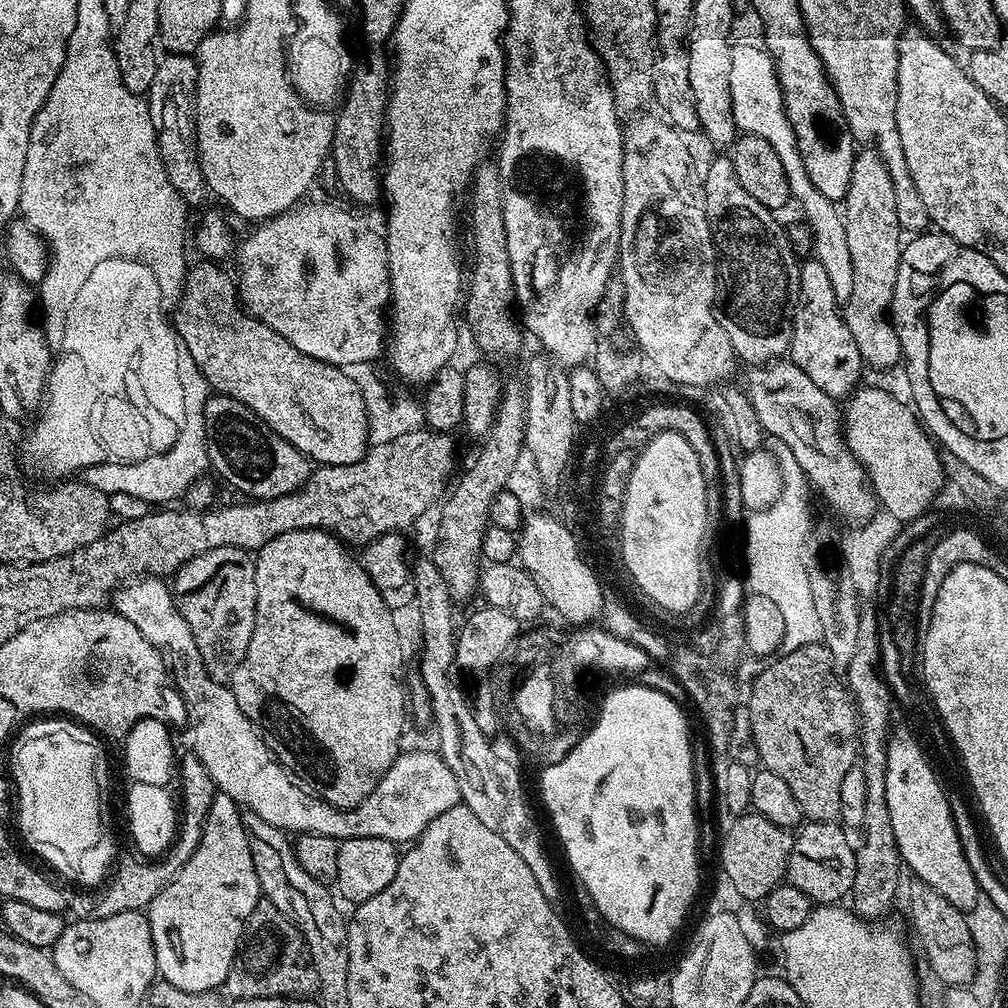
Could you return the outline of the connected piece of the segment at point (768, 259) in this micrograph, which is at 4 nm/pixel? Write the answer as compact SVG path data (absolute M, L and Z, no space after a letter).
M731 155L716 156L708 164L708 169L703 169L703 186L705 196L705 212L709 222L709 230L712 235L713 246L716 248L716 274L718 277L718 315L721 326L724 328L732 346L735 355L739 361L746 361L747 365L755 366L758 364L771 363L773 360L781 359L790 349L792 343L792 326L790 321L790 301L794 296L794 273L798 268L798 256L794 251L787 231L775 220L773 209L762 206L762 202L750 198L746 190L738 182L738 174L734 174Z

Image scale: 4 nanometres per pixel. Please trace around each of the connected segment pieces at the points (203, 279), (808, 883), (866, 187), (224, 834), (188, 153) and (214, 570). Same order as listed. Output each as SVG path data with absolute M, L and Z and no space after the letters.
M207 258L187 269L180 301L176 304L176 313L171 313L170 323L178 335L180 342L190 350L194 358L194 366L198 366L206 378L213 393L229 396L242 402L270 430L274 430L286 442L290 442L309 461L323 466L333 464L342 466L350 462L358 462L370 447L366 402L362 391L343 373L342 368L327 364L318 358L304 356L282 334L274 334L270 326L263 324L254 316L247 315L238 295L238 284L223 272L219 263Z
M807 821L806 823L803 823L793 837L790 858L787 860L787 870L785 872L785 879L787 880L787 883L798 887L798 889L802 890L803 893L806 893L808 896L815 898L815 901L820 904L836 904L840 901L843 901L840 899L843 897L845 899L852 891L854 882L854 870L857 869L855 847L853 841L850 842L847 835L849 836L849 833L837 821Z
M871 146L861 147L854 158L850 182L842 201L842 215L846 226L846 246L850 246L850 263L854 266L854 286L850 289L850 298L843 301L842 315L846 326L850 326L854 346L858 346L858 354L865 365L869 369L892 368L902 360L898 334L890 319L894 282L898 278L902 229L898 214L894 214L894 182L890 182L890 172L886 170L876 149Z
M217 791L194 854L146 909L159 979L191 992L210 992L223 985L230 974L233 955L240 949L248 913L256 911L257 903L254 859L249 855L242 809L226 793Z
M168 54L157 63L154 70L154 82L150 82L146 99L150 110L150 122L154 122L156 141L160 147L162 166L170 186L178 190L189 205L195 206L200 195L205 195L206 185L196 158L194 137L196 121L194 119L194 97L196 95L196 62L188 54Z
M234 546L206 550L206 554L198 554L194 558L190 558L190 562L186 562L174 573L170 587L182 618L186 618L186 622L190 626L190 634L194 634L194 642L202 654L209 678L220 684L228 684L234 670L238 670L238 662L242 662L242 658L246 658L246 650L250 646L250 638L254 634L256 561L253 553Z

